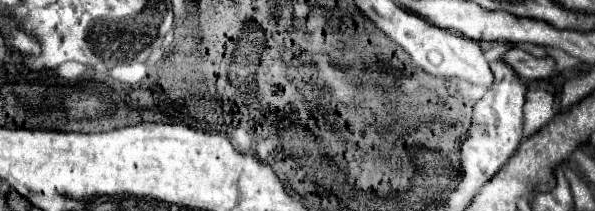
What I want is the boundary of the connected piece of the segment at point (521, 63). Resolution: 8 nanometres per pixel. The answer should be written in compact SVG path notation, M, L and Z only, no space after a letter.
M511 47L499 59L505 61L521 79L533 81L533 79L549 79L555 75L555 61L551 57L537 59L519 47Z

